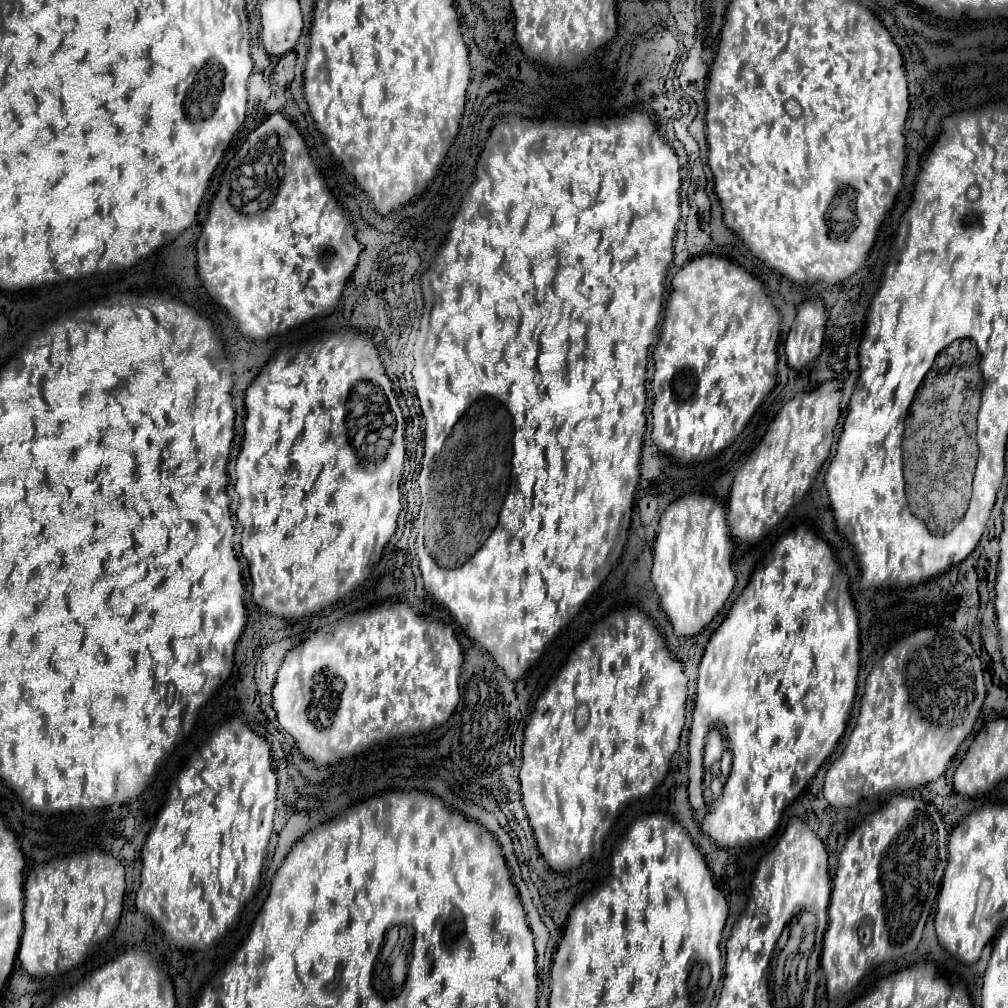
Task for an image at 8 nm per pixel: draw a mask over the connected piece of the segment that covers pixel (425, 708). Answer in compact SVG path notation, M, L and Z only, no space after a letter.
M386 600L380 606L374 606L370 610L362 610L362 612L356 612L352 616L342 618L338 624L330 626L324 632L316 632L306 642L298 644L294 650L290 650L286 654L280 670L278 670L278 676L276 676L276 682L274 682L274 688L272 688L272 706L276 710L278 722L282 724L282 728L290 736L294 736L294 740L296 740L296 744L298 744L298 748L300 748L300 752L302 752L302 756L306 760L310 760L316 766L340 764L340 762L354 760L354 758L366 754L376 744L398 740L402 736L422 734L422 732L428 732L428 730L432 730L432 728L442 726L444 722L448 722L448 718L452 716L452 712L454 712L454 708L458 704L458 698L460 698L460 694L458 694L458 678L460 678L462 662L464 662L464 658L462 658L460 644L458 644L458 640L456 640L456 636L454 636L454 632L452 632L452 628L448 624L436 622L436 620L430 620L430 618L422 618L408 604L404 604L404 602Z

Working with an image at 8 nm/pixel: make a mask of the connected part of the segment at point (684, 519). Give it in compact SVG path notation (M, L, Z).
M688 494L670 502L664 510L654 542L652 582L676 636L698 636L724 608L736 584L732 548L726 510L712 496Z

